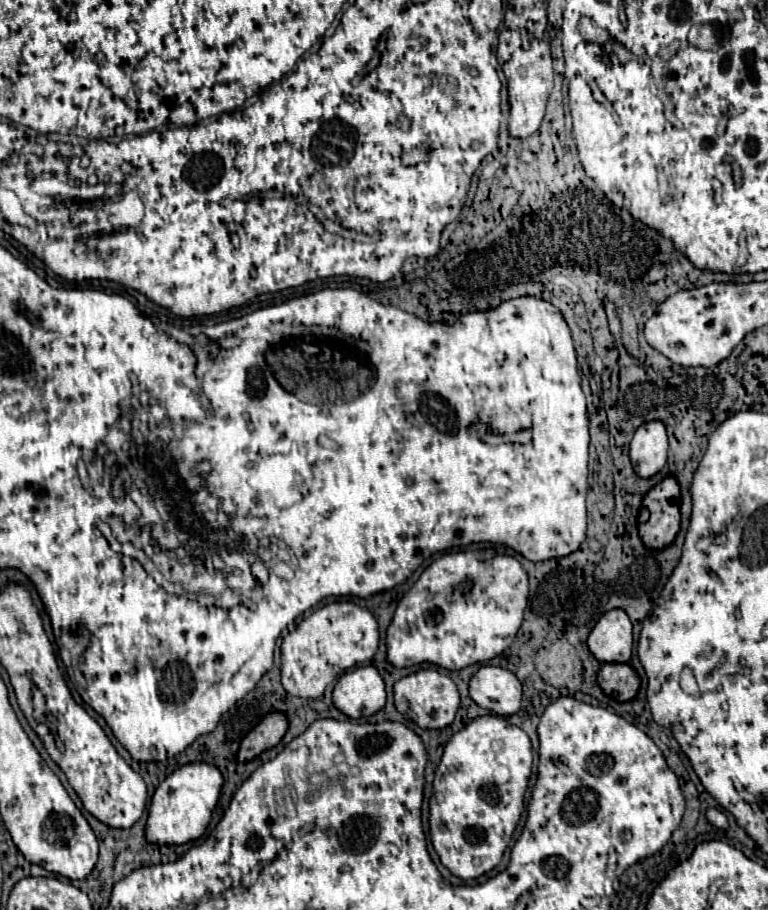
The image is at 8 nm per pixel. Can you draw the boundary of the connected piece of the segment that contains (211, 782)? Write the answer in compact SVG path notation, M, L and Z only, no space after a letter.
M192 763L176 769L154 791L146 821L146 841L156 845L184 845L200 839L218 803L220 787L222 775L208 763Z

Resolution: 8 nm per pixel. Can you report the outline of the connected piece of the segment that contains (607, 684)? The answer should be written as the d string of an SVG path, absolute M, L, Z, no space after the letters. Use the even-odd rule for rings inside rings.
M604 663L598 673L598 685L608 697L630 701L640 687L640 679L626 663Z

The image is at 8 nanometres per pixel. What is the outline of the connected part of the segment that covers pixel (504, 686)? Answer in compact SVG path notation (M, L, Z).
M484 665L470 679L470 699L496 715L510 717L520 709L522 685L508 669Z

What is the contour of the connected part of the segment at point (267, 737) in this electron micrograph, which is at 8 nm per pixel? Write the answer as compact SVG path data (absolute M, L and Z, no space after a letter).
M270 713L266 715L240 743L240 749L236 753L238 763L246 763L256 759L266 749L278 745L288 729L288 721L282 713Z

